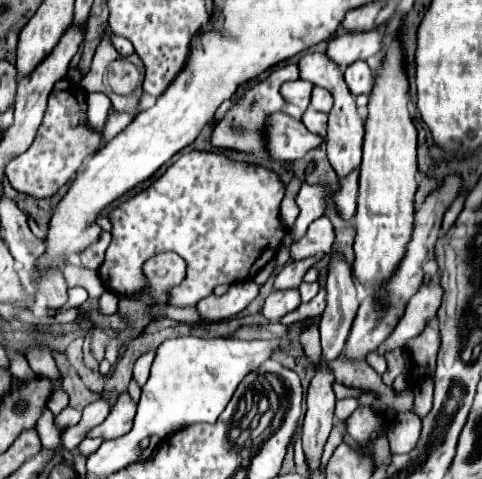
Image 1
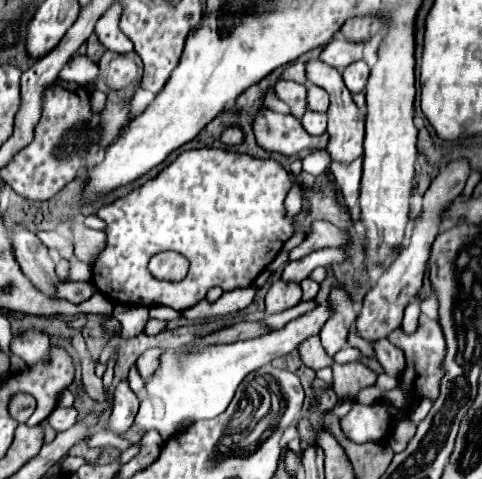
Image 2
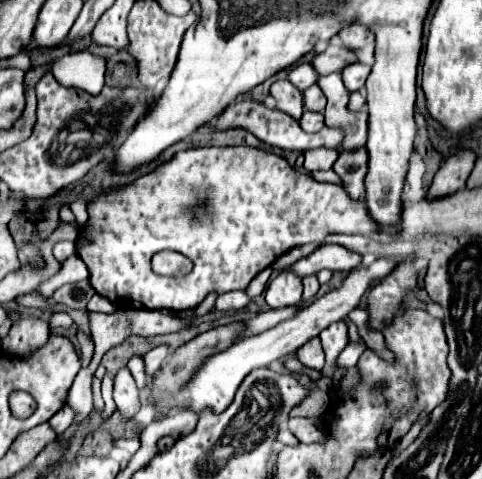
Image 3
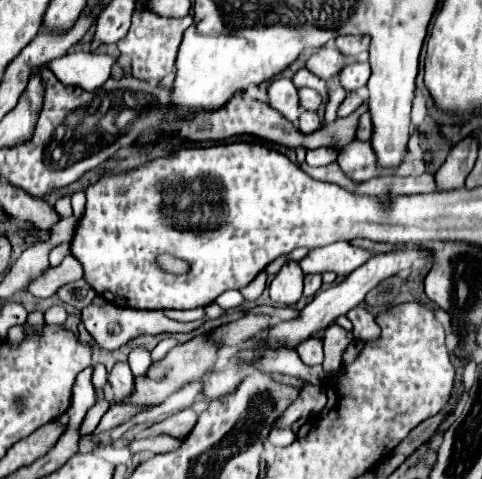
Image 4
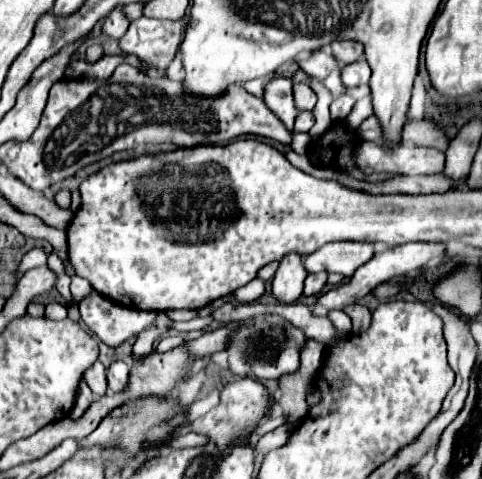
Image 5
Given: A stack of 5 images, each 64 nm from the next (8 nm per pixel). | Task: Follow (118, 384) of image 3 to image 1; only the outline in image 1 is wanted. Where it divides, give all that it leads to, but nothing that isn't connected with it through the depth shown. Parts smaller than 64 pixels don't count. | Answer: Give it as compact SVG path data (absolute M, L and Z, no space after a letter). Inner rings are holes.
M122 392L108 418L104 420L104 424L96 426L88 436L90 438L96 438L96 436L102 436L102 438L120 438L124 434L128 434L132 430L132 420L134 420L134 414L136 414L136 402L130 398L128 392Z

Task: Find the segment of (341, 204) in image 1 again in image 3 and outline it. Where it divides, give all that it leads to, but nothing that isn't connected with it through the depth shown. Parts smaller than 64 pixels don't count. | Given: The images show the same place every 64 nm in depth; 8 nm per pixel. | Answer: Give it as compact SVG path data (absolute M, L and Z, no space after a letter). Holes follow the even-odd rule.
M366 146L354 148L354 150L342 150L334 170L344 180L344 188L354 198L360 198L364 194L364 178L368 172L368 150Z

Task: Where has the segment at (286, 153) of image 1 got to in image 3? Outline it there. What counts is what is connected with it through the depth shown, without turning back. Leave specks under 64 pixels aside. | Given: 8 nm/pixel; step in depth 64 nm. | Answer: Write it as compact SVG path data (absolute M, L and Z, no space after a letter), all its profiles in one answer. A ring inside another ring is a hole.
M240 98L236 100L232 106L228 106L212 124L206 124L204 126L206 132L214 134L214 132L226 132L226 130L236 130L236 128L242 128L246 132L252 132L258 140L270 144L270 146L276 146L276 148L284 148L284 150L296 150L296 152L306 152L306 150L312 150L312 148L340 148L340 142L344 140L344 130L342 128L328 128L324 126L320 132L316 134L306 134L300 124L290 118L288 114L280 112L280 110L272 110L272 108L266 108L262 102L256 102L256 100L250 100L250 98Z

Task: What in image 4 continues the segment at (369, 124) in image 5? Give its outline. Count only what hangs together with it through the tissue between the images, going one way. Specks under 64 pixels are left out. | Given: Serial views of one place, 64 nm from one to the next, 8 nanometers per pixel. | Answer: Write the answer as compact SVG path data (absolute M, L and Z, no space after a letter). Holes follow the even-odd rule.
M362 114L360 118L360 124L358 124L358 130L356 130L356 138L358 140L370 140L372 138L372 120L370 120L370 114Z

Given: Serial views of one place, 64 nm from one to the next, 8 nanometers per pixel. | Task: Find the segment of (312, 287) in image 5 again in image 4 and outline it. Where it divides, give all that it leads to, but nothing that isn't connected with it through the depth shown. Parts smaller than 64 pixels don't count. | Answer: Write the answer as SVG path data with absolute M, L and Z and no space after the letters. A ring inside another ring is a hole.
M310 274L304 278L304 296L314 296L322 288L322 274Z

